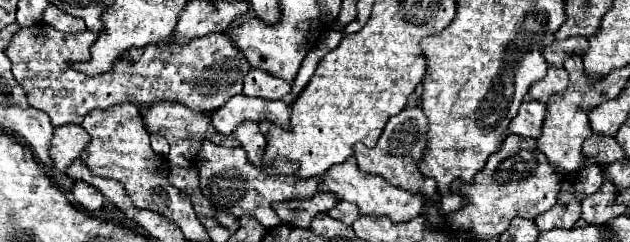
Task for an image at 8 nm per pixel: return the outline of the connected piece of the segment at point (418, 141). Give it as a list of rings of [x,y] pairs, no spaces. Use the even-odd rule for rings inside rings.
[[[405,108],[397,116],[389,118],[379,142],[375,148],[365,148],[363,144],[353,146],[355,148],[355,160],[361,172],[381,176],[391,186],[401,186],[403,190],[409,190],[413,194],[423,194],[433,198],[437,194],[437,184],[433,178],[423,178],[417,170],[417,162],[421,160],[421,152],[425,150],[425,130],[427,130],[427,118],[419,108]]]

